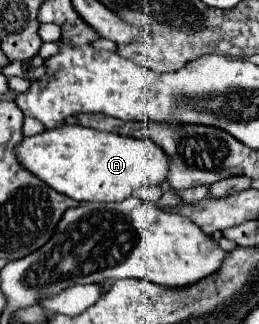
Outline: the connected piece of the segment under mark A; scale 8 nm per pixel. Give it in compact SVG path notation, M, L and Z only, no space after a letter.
M68 126L26 136L18 146L20 162L56 192L78 202L122 202L142 186L166 182L168 156L148 138L128 138L84 126Z

